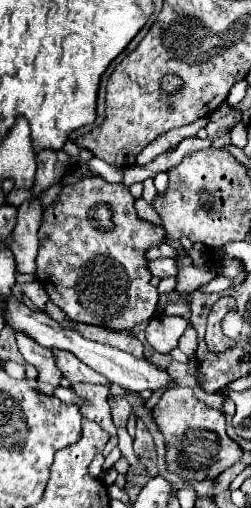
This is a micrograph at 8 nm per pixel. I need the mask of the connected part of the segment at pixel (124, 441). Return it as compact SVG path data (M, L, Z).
M118 429L118 449L120 449L120 453L124 455L130 465L137 464L137 469L141 468L138 458L132 451L132 437L128 435L126 429Z

